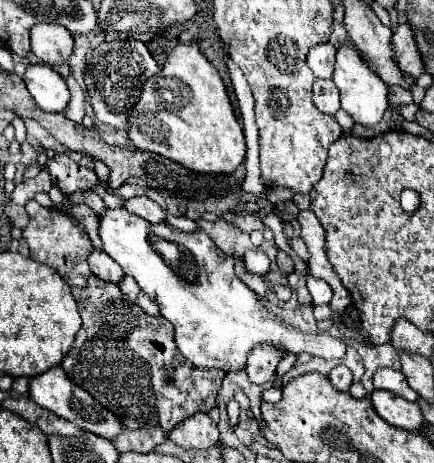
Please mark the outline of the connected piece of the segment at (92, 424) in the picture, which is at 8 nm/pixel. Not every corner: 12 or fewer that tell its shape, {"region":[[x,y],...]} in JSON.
{"region":[[64,369],[30,379],[48,411],[112,439],[122,423]]}

